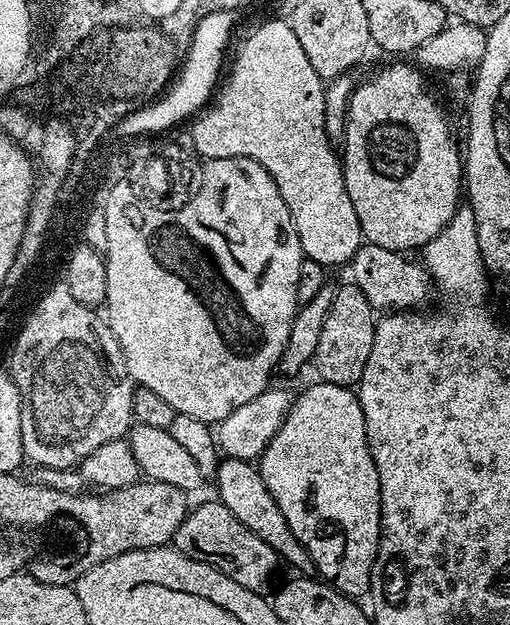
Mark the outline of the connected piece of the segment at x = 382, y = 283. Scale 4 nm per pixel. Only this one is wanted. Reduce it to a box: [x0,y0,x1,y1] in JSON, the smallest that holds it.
[350,243,430,311]

